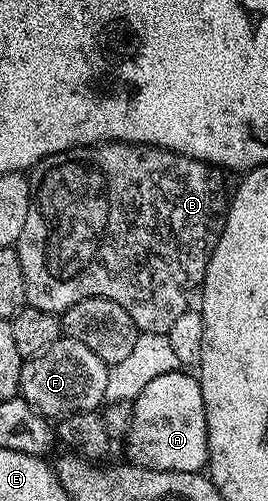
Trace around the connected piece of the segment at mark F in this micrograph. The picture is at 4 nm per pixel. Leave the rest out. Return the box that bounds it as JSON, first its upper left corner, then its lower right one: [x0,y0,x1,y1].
[19,336,109,419]

